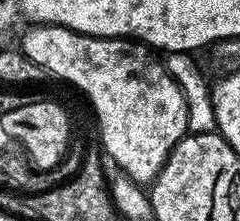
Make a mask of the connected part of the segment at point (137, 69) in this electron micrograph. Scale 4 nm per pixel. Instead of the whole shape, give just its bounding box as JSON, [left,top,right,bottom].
[20,24,189,186]

